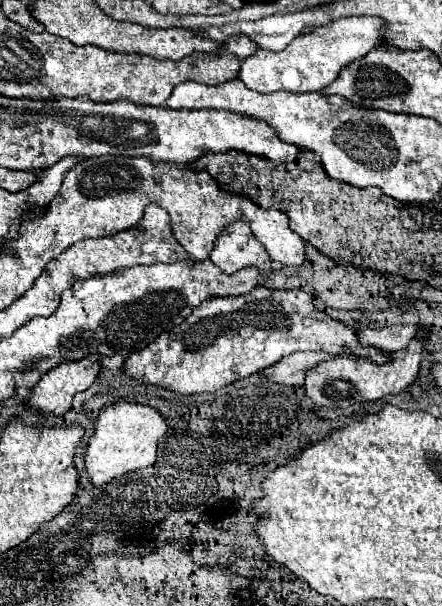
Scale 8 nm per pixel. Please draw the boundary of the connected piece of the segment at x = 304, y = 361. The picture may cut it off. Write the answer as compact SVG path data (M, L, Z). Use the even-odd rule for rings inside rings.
M317 350L317 352L295 352L295 354L289 354L289 356L281 358L275 366L265 368L263 372L267 376L271 376L271 380L275 380L279 384L303 386L307 370L311 370L317 364L321 364L323 360L337 358L337 356L339 354L329 354L329 352L323 352L323 350Z

